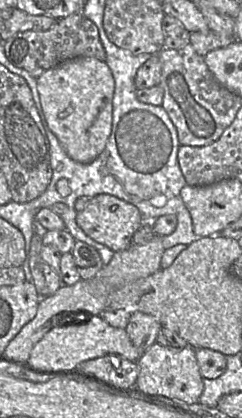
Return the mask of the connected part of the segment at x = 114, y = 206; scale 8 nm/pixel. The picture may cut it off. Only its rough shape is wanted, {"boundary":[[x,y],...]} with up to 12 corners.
{"boundary":[[110,194],[76,216],[87,236],[114,252],[131,245],[143,217]]}

